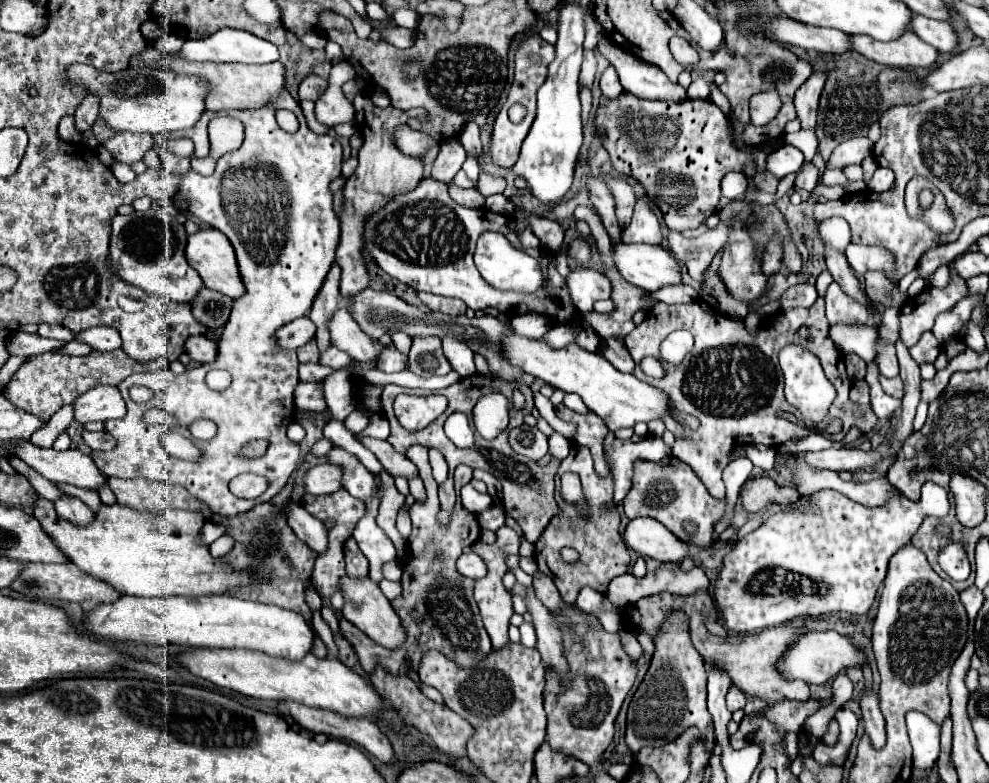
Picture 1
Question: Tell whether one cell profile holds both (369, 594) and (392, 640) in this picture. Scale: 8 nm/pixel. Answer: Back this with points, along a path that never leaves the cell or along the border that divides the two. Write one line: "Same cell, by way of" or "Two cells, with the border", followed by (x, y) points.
Same cell, by way of (375, 617)

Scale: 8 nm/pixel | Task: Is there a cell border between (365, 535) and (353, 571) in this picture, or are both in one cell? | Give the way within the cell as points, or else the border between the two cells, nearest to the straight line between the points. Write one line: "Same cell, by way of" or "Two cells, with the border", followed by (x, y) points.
Two cells, with the border (353, 537), (356, 539), (356, 542), (358, 543), (360, 550), (364, 553), (364, 556), (366, 556), (366, 558), (368, 559), (368, 577)

